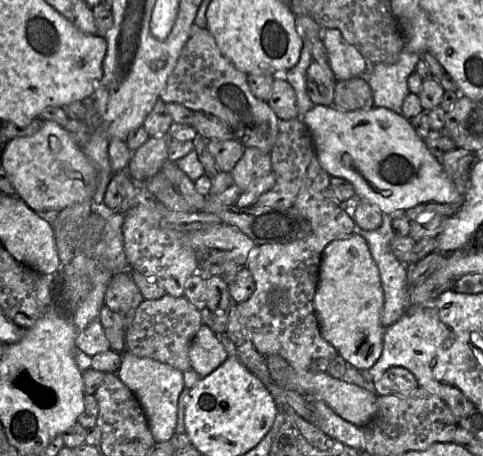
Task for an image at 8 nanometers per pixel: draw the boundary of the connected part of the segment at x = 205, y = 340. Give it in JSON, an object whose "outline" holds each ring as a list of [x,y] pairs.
{"outline":[[[203,324],[189,349],[191,369],[203,378],[217,369],[227,358],[228,353],[215,333]]]}

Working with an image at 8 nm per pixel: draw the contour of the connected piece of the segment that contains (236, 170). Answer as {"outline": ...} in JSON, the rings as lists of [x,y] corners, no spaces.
{"outline":[[[246,147],[243,156],[230,172],[235,183],[244,191],[256,179],[272,172],[270,154],[256,147]]]}

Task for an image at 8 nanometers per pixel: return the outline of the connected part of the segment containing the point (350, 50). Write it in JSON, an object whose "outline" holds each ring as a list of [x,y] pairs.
{"outline":[[[324,29],[320,39],[327,50],[328,64],[337,81],[358,78],[366,72],[366,59],[343,38],[338,29]]]}

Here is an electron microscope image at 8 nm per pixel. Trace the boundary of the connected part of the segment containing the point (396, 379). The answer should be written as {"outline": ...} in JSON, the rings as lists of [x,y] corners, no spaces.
{"outline":[[[393,366],[373,381],[377,395],[409,396],[418,387],[415,376],[406,368]]]}

